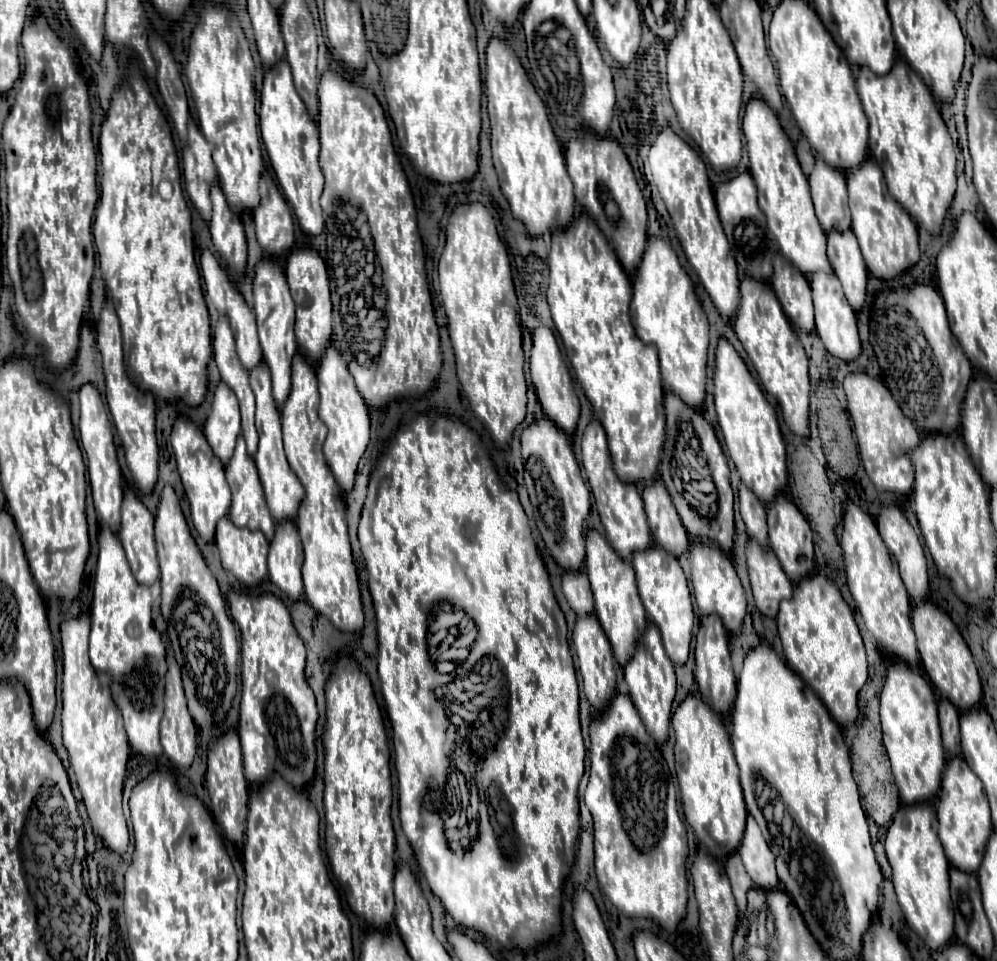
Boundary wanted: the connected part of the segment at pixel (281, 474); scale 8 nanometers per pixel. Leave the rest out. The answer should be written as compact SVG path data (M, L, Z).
M261 362L255 366L255 370L249 372L251 376L251 388L257 398L257 414L255 424L259 432L259 450L255 454L255 464L261 476L261 484L265 490L267 506L271 510L271 516L275 522L281 522L283 518L295 518L299 502L303 500L303 486L295 474L291 474L291 466L287 466L287 456L283 452L283 438L281 438L281 412L279 406L275 406L275 398L271 394L271 372L267 370L267 364Z

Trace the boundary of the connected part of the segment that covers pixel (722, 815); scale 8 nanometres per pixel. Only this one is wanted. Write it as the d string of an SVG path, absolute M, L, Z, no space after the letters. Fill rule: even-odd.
M689 694L673 714L673 728L677 736L675 770L685 818L693 826L699 844L715 858L725 858L741 844L747 820L743 790L739 786L739 768L729 746L727 730L719 714L715 714L705 700L693 694Z

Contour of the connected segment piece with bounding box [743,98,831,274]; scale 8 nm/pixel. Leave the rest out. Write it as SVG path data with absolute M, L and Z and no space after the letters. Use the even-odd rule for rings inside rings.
M761 98L749 100L743 116L743 132L747 138L749 172L759 192L759 208L767 218L769 232L773 234L779 250L803 274L819 270L831 272L831 264L827 260L827 234L815 218L807 176L799 166L795 148L781 128L779 118Z

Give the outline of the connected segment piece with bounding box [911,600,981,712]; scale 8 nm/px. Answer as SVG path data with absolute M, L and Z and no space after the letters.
M923 600L913 608L911 624L917 636L917 648L923 660L923 670L935 690L941 696L949 698L961 712L975 708L981 700L981 678L977 674L973 654L949 614L943 612L939 606L931 604L929 600Z

